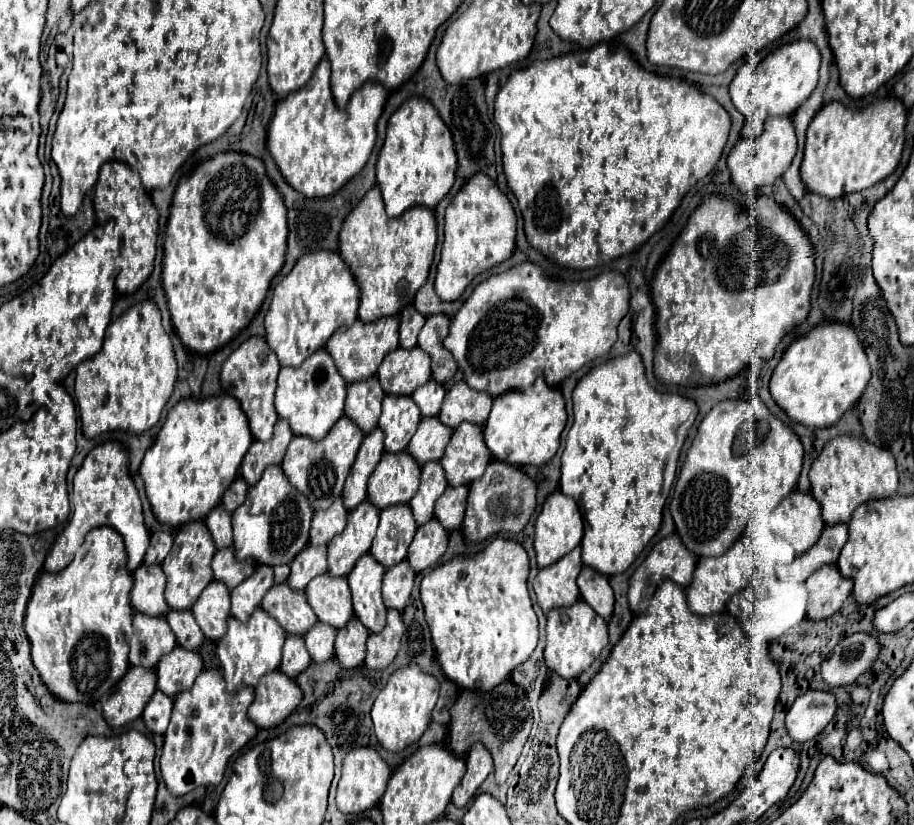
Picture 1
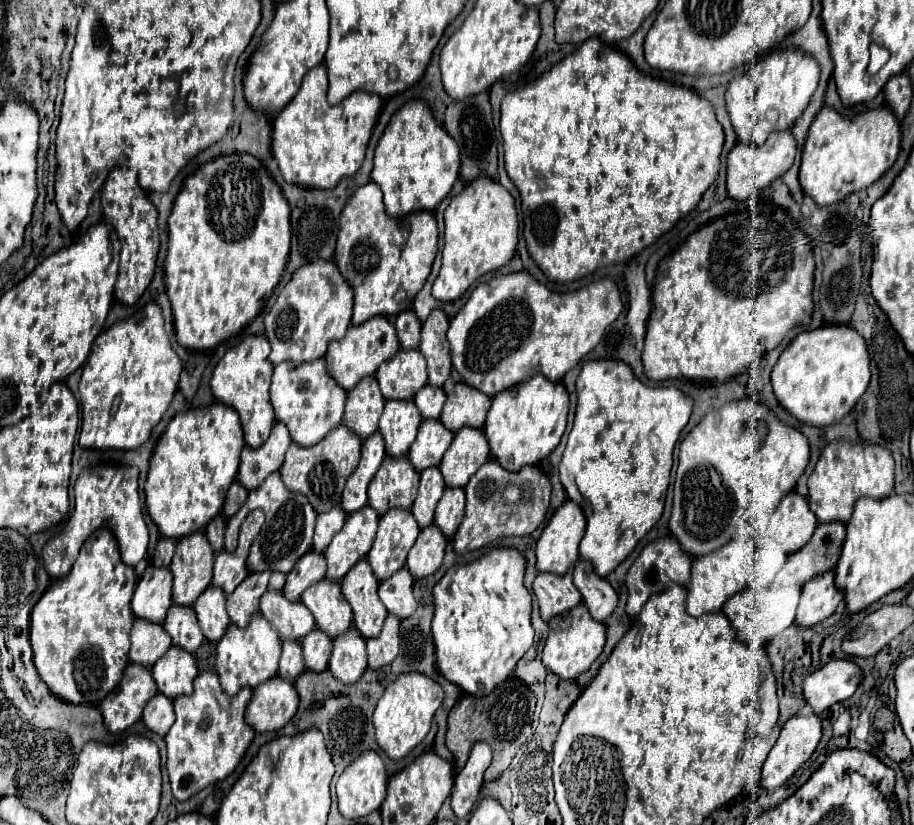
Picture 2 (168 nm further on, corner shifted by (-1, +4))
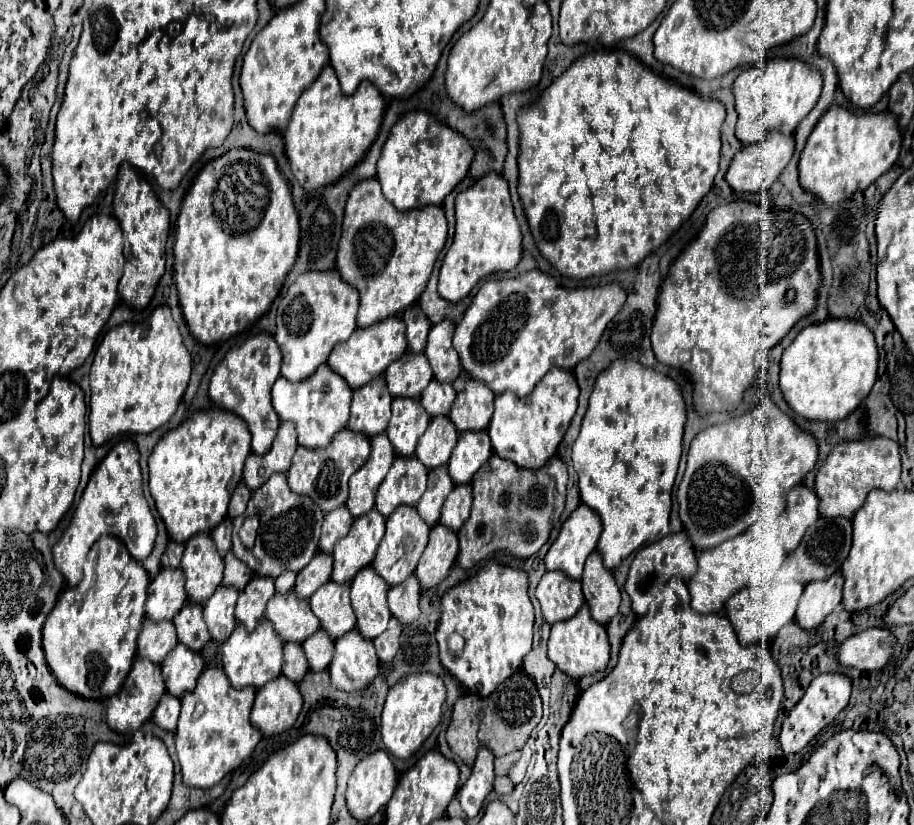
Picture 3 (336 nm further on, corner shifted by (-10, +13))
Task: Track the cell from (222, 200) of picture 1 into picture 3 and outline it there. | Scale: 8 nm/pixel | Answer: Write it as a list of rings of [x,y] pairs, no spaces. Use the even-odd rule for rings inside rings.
[[[229,150],[227,154],[211,160],[201,174],[195,178],[193,186],[189,188],[189,192],[185,194],[185,208],[181,206],[179,218],[177,218],[177,232],[175,232],[175,266],[173,266],[173,280],[179,292],[179,302],[181,302],[181,310],[185,316],[185,322],[191,330],[191,334],[201,342],[201,344],[215,344],[215,342],[223,342],[227,338],[231,338],[233,334],[245,330],[247,326],[251,326],[255,320],[259,320],[271,306],[271,302],[277,298],[287,272],[291,270],[297,252],[299,252],[299,216],[297,216],[297,208],[293,204],[291,198],[291,186],[285,180],[285,176],[279,172],[277,162],[273,156],[267,154],[259,154],[253,150]]]

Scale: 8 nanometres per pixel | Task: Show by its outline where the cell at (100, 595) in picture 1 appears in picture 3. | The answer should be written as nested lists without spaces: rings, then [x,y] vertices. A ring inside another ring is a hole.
[[[103,534],[91,546],[83,564],[81,582],[59,594],[43,624],[47,666],[63,688],[91,700],[119,692],[137,654],[137,634],[145,618],[147,586],[147,570],[127,552],[117,536]]]

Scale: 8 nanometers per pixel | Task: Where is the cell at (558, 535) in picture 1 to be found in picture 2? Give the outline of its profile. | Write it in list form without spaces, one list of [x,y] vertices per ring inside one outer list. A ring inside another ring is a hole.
[[[566,501],[550,519],[542,537],[536,545],[536,571],[566,575],[568,569],[578,561],[578,545],[586,521],[582,509],[574,501]]]

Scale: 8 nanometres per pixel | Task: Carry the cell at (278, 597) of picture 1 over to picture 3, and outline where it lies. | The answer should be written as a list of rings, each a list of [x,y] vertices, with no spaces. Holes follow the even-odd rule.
[[[291,590],[287,594],[275,592],[267,602],[265,618],[273,622],[275,630],[285,642],[305,642],[315,630],[319,630],[319,618],[313,614],[309,600],[299,600]]]

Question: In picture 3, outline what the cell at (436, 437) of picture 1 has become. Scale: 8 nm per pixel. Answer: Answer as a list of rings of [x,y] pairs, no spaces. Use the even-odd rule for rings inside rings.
[[[447,416],[431,418],[425,434],[419,438],[415,456],[431,470],[439,464],[447,464],[449,456],[457,444],[459,432]]]

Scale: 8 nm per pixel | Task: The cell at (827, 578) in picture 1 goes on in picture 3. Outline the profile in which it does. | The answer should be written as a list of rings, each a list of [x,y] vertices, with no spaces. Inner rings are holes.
[[[835,572],[835,576],[829,576],[827,580],[807,584],[797,606],[795,622],[805,630],[813,630],[815,626],[819,626],[825,620],[825,616],[829,616],[841,604],[843,600],[841,588],[843,588],[841,572]]]

